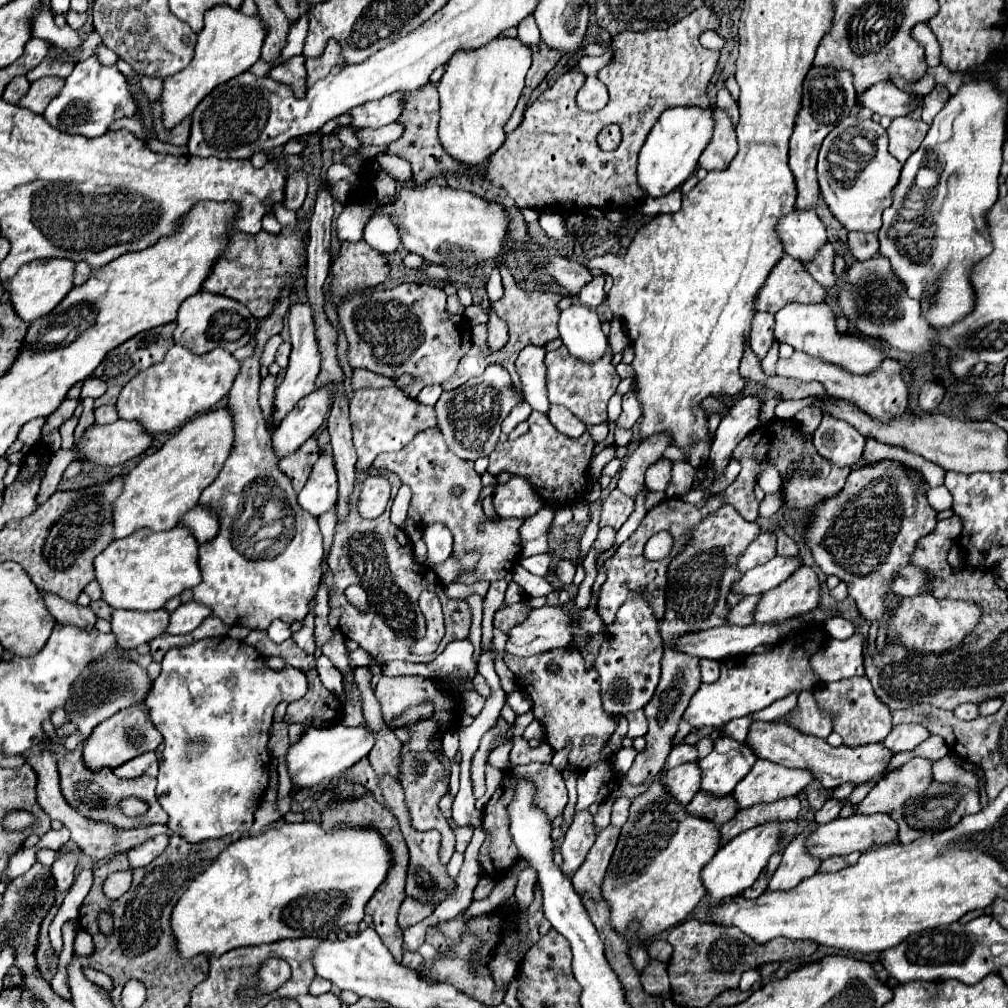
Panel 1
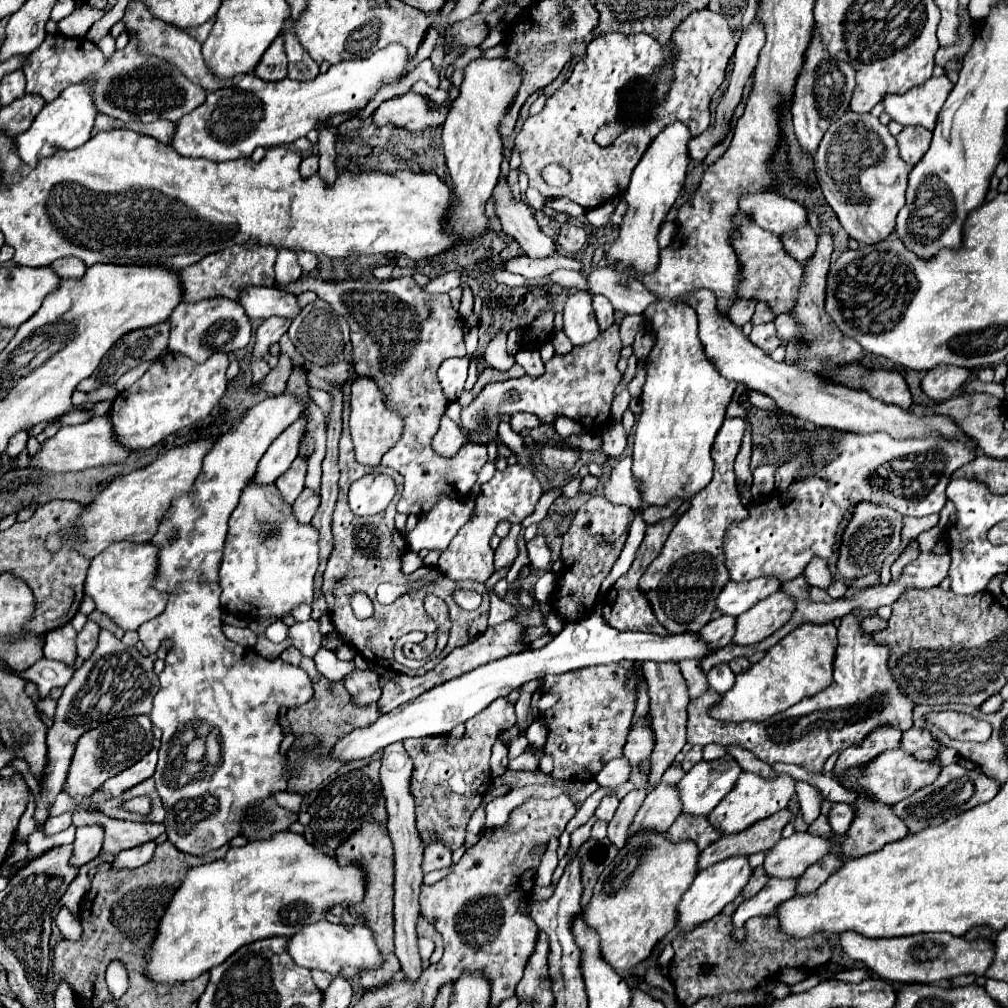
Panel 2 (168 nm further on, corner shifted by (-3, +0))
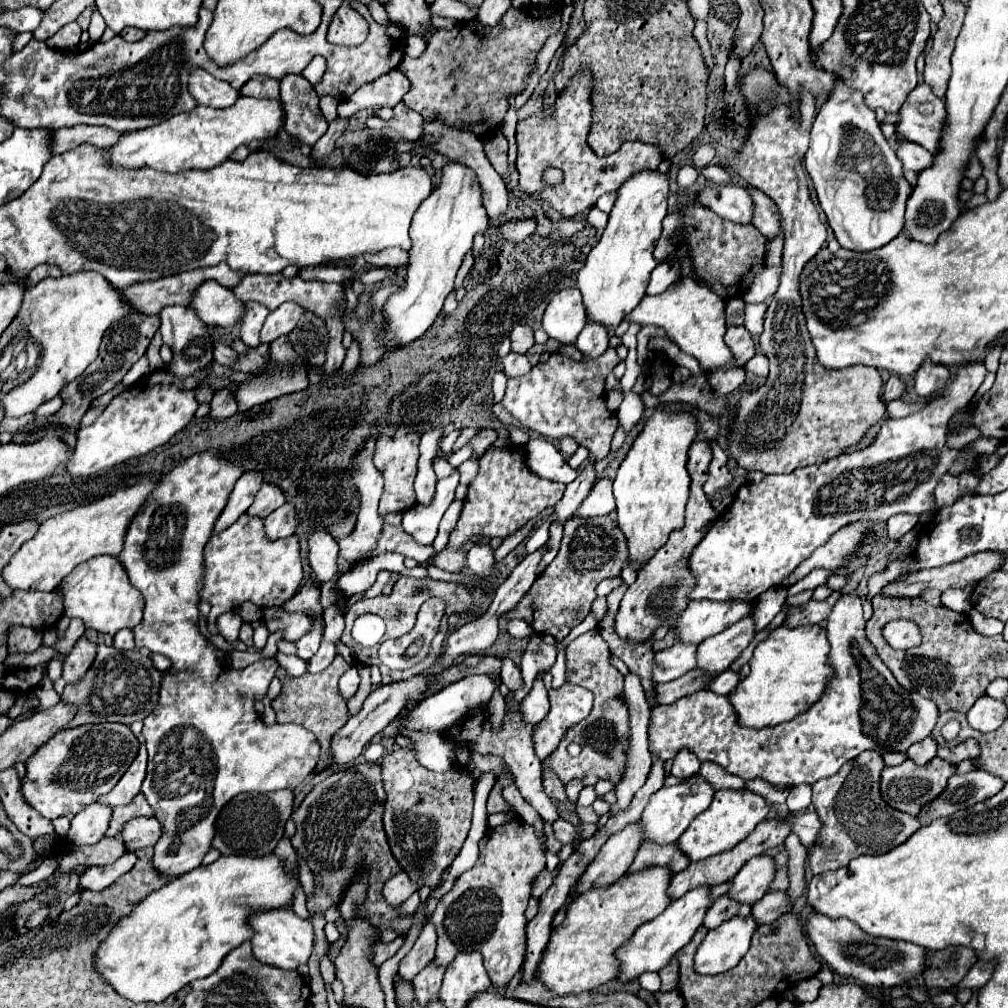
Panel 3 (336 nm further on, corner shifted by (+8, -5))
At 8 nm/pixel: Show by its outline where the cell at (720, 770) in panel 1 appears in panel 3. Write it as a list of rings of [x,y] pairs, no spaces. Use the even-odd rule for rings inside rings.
[[[700,774],[686,778],[682,784],[660,788],[658,792],[652,794],[652,798],[650,798],[650,802],[648,802],[648,806],[640,818],[640,822],[644,824],[642,826],[644,838],[658,842],[658,844],[676,842],[684,834],[684,830],[690,826],[690,822],[710,806],[712,796],[714,796],[712,784],[706,778],[702,778]]]

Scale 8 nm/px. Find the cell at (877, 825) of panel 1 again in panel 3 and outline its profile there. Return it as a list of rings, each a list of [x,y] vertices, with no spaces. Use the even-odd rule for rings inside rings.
[[[760,854],[756,858],[748,860],[740,868],[740,872],[736,874],[734,884],[728,890],[728,894],[738,902],[754,904],[768,892],[774,874],[776,874],[774,858]]]

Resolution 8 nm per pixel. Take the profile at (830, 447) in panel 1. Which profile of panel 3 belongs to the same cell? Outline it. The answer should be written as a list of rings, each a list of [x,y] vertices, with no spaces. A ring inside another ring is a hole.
[[[982,362],[962,366],[956,372],[954,382],[942,392],[940,398],[932,400],[924,410],[910,414],[900,420],[884,420],[880,432],[870,446],[854,452],[844,452],[838,458],[830,458],[818,466],[798,468],[790,474],[767,475],[760,484],[740,486],[732,506],[714,520],[712,528],[704,540],[694,548],[690,556],[690,570],[696,576],[696,588],[690,594],[690,600],[750,600],[754,602],[768,588],[780,586],[818,546],[824,546],[828,538],[842,526],[858,520],[886,522],[896,514],[934,514],[936,502],[932,502],[932,490],[936,490],[938,480],[950,472],[954,462],[964,450],[964,462],[968,468],[974,466],[976,456],[992,454],[1000,446],[996,438],[978,438],[960,450],[952,450],[946,444],[948,422],[956,410],[966,406],[984,382],[986,368]]]

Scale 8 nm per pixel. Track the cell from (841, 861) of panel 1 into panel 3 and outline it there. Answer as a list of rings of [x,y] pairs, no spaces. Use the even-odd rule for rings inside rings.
[[[774,890],[768,892],[760,902],[756,902],[752,906],[752,914],[756,916],[758,924],[766,924],[766,922],[774,922],[776,918],[780,918],[786,912],[792,912],[794,904],[788,896],[788,892],[784,890]]]

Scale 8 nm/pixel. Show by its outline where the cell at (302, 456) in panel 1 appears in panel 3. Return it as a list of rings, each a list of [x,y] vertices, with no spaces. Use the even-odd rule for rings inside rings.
[[[266,482],[258,496],[254,498],[252,506],[248,508],[248,514],[256,514],[256,516],[262,516],[266,518],[270,512],[274,512],[278,506],[282,506],[286,502],[284,494],[280,494],[280,490],[276,490],[276,486],[272,486],[272,482]]]

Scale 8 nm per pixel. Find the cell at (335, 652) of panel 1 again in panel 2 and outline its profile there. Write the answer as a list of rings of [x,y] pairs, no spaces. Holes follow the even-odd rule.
[[[357,670],[345,677],[345,687],[353,695],[357,705],[377,703],[377,697],[381,693],[379,687],[379,675],[372,670]]]

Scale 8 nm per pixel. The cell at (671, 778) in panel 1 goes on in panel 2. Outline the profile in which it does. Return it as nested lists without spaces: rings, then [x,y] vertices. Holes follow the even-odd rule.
[[[661,783],[645,797],[641,809],[637,811],[629,827],[629,837],[641,831],[665,833],[677,817],[679,817],[679,793],[673,785]]]

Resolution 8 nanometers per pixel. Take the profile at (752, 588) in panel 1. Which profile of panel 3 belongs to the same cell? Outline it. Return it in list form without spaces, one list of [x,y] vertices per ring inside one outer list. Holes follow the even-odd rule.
[[[690,602],[678,618],[676,630],[682,642],[702,642],[752,612],[750,602]]]

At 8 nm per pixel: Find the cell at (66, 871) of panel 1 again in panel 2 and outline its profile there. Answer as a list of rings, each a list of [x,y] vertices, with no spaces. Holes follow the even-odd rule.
[[[83,825],[77,827],[75,833],[75,853],[73,853],[73,865],[85,865],[91,859],[95,859],[103,845],[103,827],[101,825]]]

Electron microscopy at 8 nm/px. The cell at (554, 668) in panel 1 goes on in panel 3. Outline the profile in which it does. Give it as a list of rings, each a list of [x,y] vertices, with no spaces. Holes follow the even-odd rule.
[[[597,628],[580,635],[567,646],[566,682],[588,688],[594,694],[594,708],[584,720],[566,730],[558,750],[546,758],[546,768],[556,772],[562,784],[572,780],[580,780],[582,784],[596,784],[602,778],[618,782],[620,774],[624,772],[628,750],[628,708],[622,698],[624,676],[610,664],[610,650]],[[570,742],[578,742],[582,746],[580,756],[572,758],[566,752]]]

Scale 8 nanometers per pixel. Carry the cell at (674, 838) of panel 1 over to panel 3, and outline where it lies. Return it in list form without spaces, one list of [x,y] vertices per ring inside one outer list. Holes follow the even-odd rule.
[[[652,866],[652,870],[624,874],[612,886],[596,886],[580,894],[580,898],[574,898],[566,910],[566,920],[550,936],[538,968],[538,980],[558,996],[594,990],[614,980],[620,972],[616,950],[632,938],[638,926],[656,918],[672,902],[668,894],[670,880],[672,874],[668,870]]]

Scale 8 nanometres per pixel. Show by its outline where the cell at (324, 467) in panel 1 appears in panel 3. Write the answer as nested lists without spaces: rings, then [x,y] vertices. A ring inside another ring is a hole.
[[[286,502],[278,510],[274,510],[264,520],[264,526],[266,526],[266,536],[272,540],[292,536],[296,530],[296,508],[292,506],[292,502]]]

